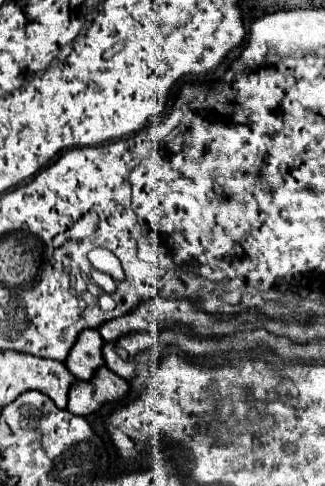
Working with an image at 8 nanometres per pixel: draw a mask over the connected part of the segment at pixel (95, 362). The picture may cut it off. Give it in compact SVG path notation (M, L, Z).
M82 332L82 336L78 336L78 344L74 344L74 348L70 350L66 368L70 368L76 378L90 382L94 378L94 372L104 366L102 346L104 338L100 336L100 332Z

